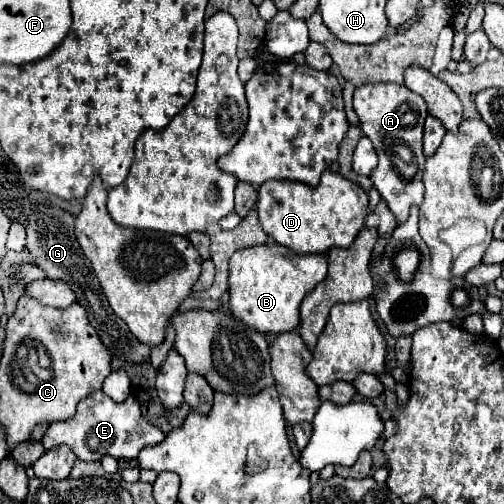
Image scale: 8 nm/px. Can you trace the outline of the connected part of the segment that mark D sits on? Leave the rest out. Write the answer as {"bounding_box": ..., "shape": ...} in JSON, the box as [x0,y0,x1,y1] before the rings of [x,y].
{"bounding_box":[257,171,369,255],"shape":[[[325,171],[325,175],[321,175],[321,183],[317,187],[309,187],[309,185],[297,183],[297,181],[263,183],[259,187],[257,213],[259,213],[259,223],[261,223],[263,231],[269,237],[273,237],[275,243],[291,249],[297,255],[307,255],[307,253],[325,253],[331,247],[349,247],[353,243],[355,235],[365,225],[367,203],[369,203],[369,197],[357,183],[341,177],[339,173]]]}

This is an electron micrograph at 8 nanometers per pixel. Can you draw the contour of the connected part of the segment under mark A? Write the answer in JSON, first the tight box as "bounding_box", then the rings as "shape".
{"bounding_box":[353,83,427,225],"shape":[[[363,83],[353,93],[353,109],[359,115],[361,131],[375,145],[379,165],[369,175],[387,207],[403,225],[413,205],[423,203],[423,123],[427,117],[427,105],[421,95],[409,91],[399,83]]]}

